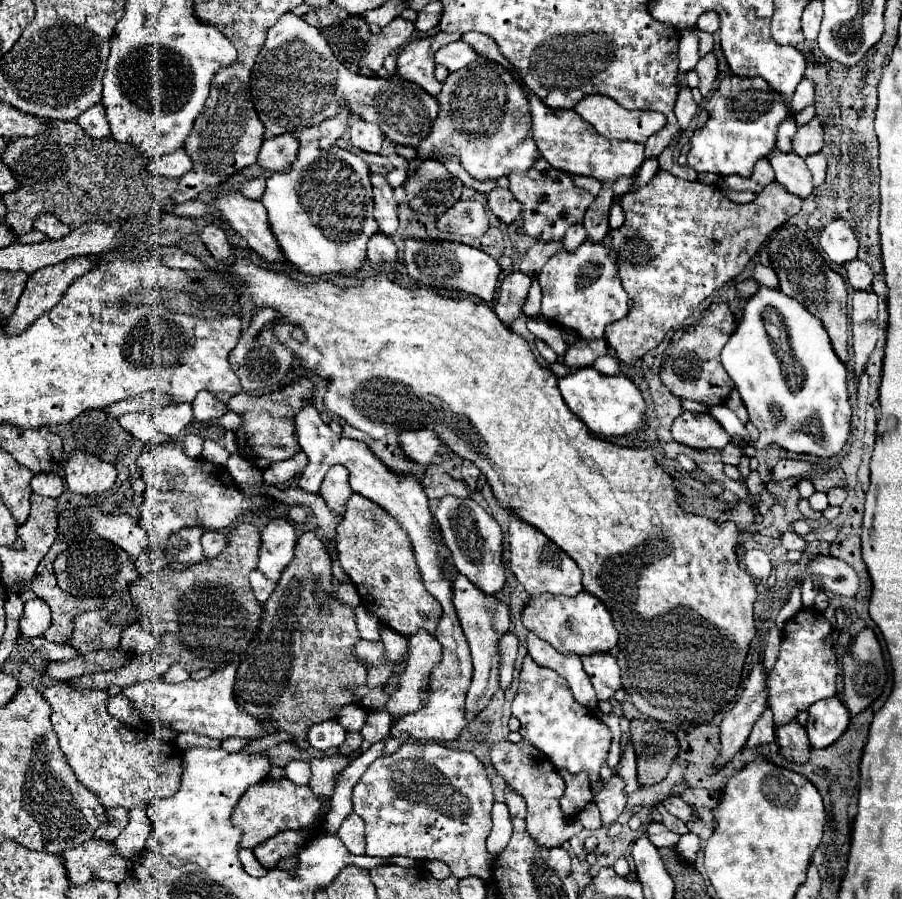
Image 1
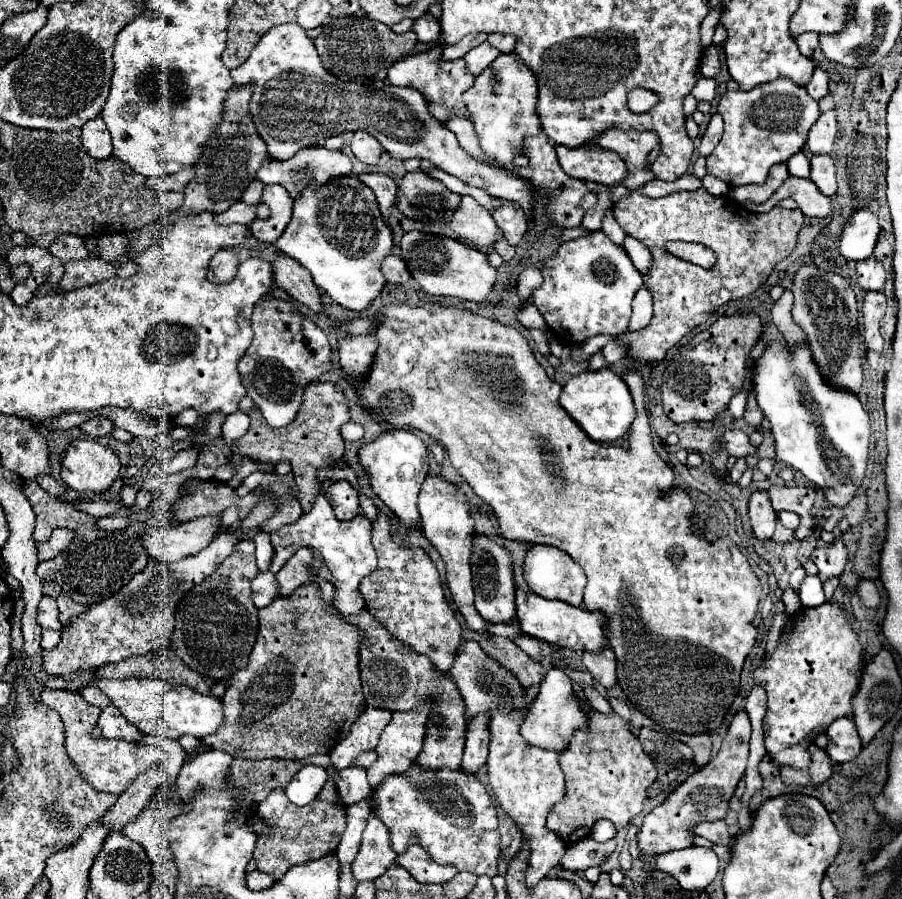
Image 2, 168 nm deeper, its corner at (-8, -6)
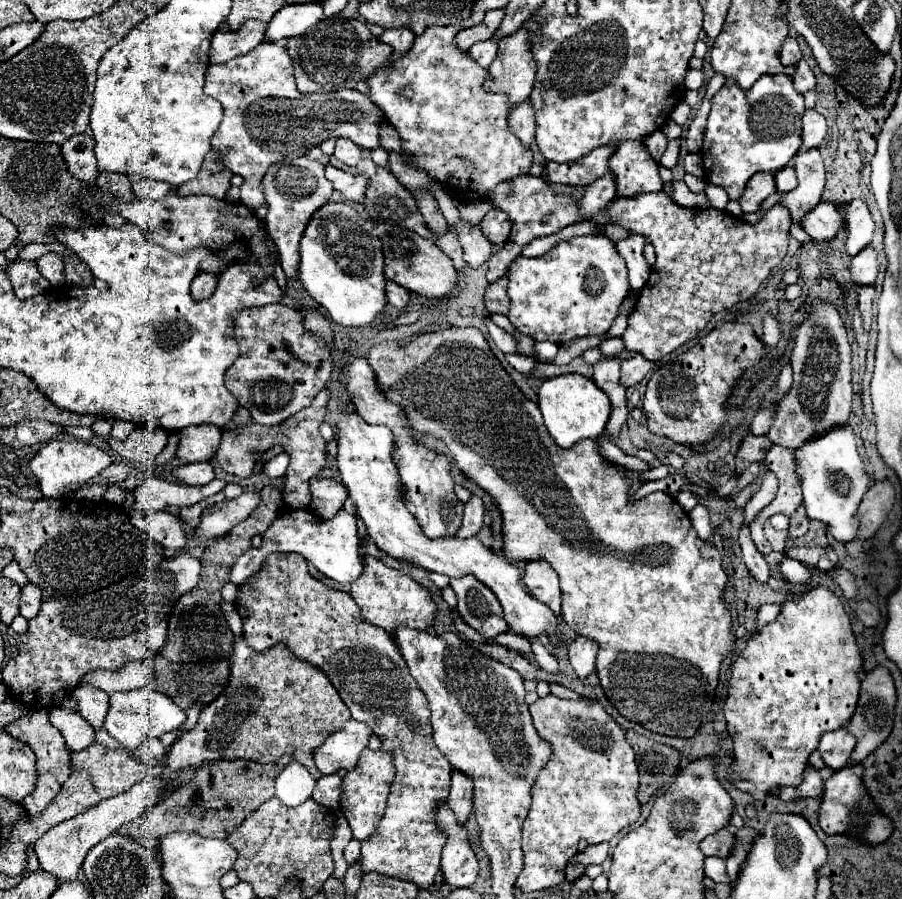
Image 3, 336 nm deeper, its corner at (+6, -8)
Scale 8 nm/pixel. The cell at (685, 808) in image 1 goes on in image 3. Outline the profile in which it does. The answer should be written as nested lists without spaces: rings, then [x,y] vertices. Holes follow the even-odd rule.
[[[723,828],[717,834],[711,834],[701,842],[701,852],[705,856],[717,856],[717,858],[725,860],[731,854],[733,846],[735,846],[735,834],[727,828]]]

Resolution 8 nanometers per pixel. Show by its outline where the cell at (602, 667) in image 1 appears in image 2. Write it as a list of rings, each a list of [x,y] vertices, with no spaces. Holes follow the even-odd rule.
[[[605,648],[601,654],[583,652],[583,664],[605,690],[609,690],[609,688],[613,688],[617,684],[617,672],[615,672],[617,662],[615,662],[613,650]]]

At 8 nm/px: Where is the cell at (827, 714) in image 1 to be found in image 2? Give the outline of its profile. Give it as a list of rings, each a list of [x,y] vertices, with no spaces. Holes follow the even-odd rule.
[[[841,716],[835,720],[835,724],[829,724],[827,738],[829,738],[829,742],[827,742],[825,752],[829,754],[829,758],[833,762],[849,762],[863,748],[857,728],[855,728],[853,720],[847,716]]]

